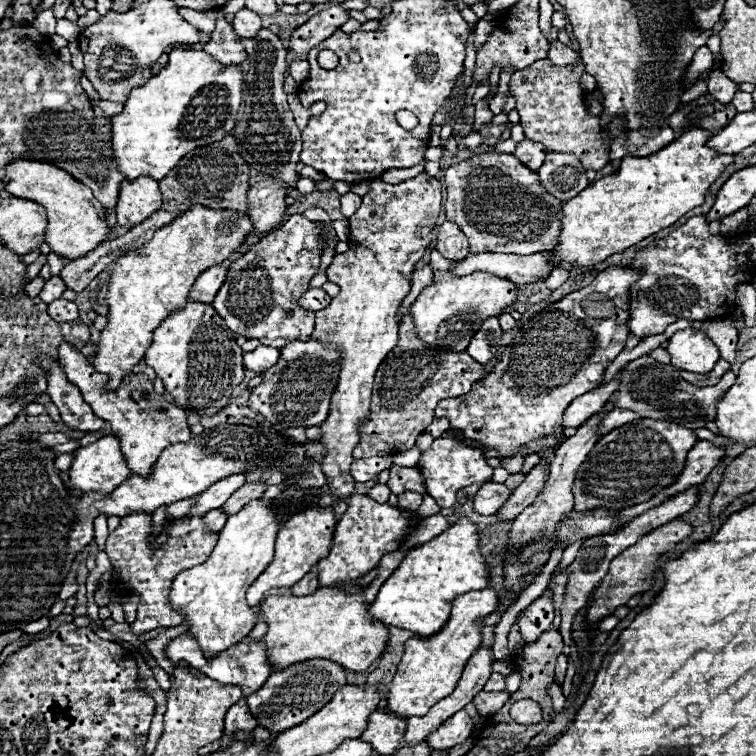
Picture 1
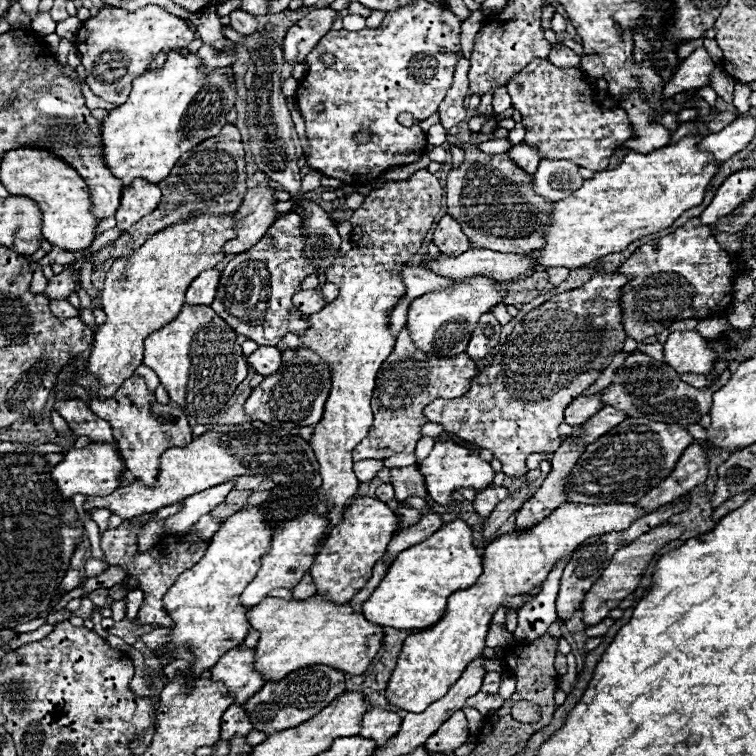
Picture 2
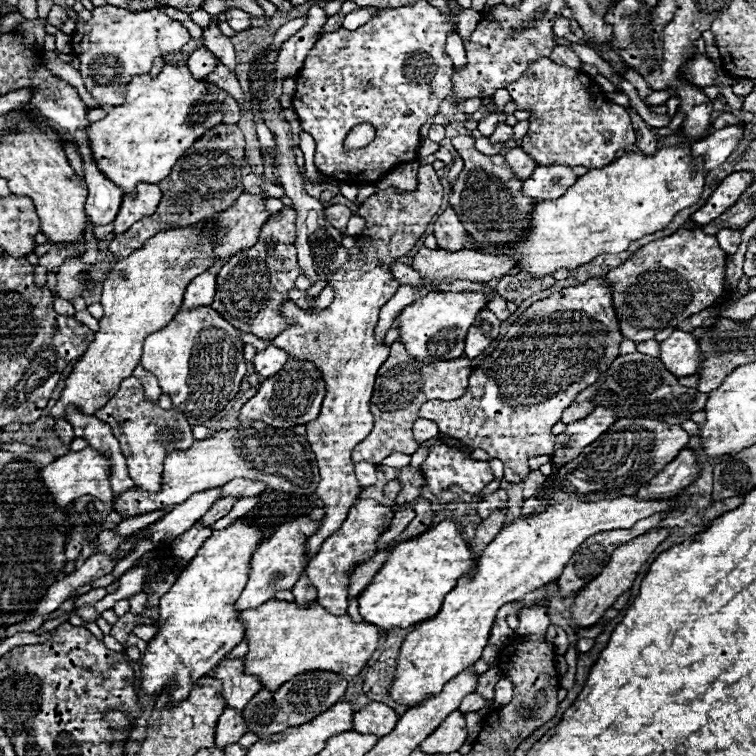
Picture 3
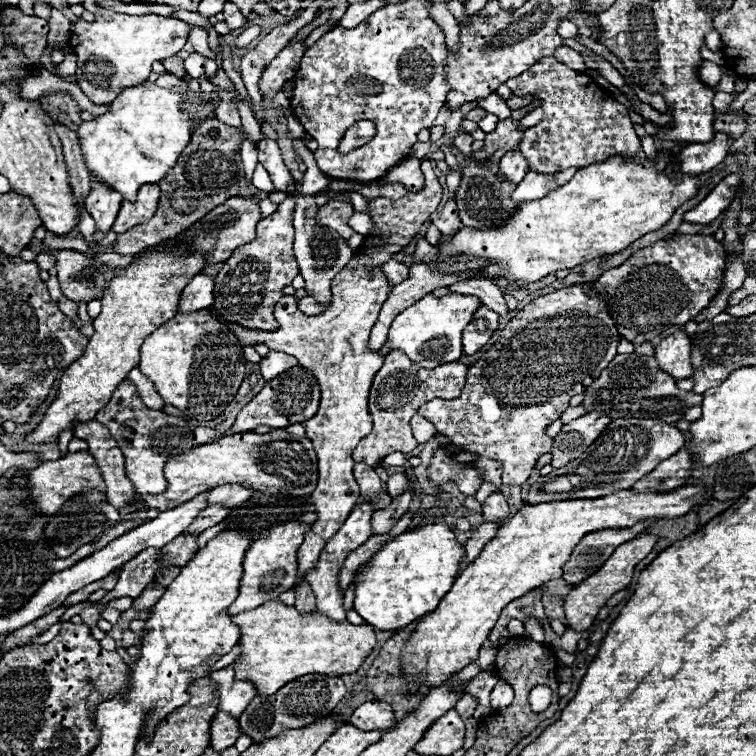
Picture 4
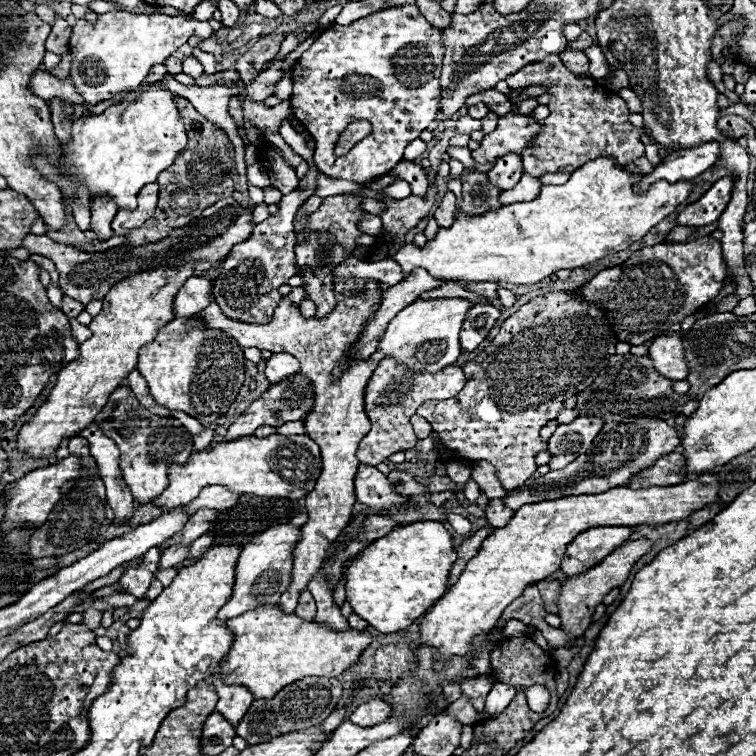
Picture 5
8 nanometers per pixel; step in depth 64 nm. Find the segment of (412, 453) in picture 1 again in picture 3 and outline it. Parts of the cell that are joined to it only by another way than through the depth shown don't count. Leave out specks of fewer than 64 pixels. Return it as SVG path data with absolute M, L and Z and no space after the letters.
M394 452L394 454L390 454L388 458L384 458L382 464L384 464L384 466L390 466L390 468L402 468L402 466L408 466L408 464L410 464L410 456L408 456L408 454Z

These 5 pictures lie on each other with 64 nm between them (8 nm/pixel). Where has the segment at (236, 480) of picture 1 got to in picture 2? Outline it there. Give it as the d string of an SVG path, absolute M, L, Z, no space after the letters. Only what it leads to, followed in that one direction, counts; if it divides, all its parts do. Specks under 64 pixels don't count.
M228 480L224 484L216 484L214 488L208 488L206 492L198 492L198 494L186 498L184 508L166 520L164 536L188 530L192 524L198 522L200 516L212 512L218 504L222 504L222 500L228 496L228 492L234 490L234 484L236 484L236 480Z

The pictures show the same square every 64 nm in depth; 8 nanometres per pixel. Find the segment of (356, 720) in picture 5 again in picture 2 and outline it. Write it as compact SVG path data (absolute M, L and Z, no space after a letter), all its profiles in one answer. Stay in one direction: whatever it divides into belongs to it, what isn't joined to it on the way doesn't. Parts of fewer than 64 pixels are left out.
M372 708L362 718L360 736L374 740L376 746L382 746L382 744L386 744L386 740L390 740L390 736L398 734L400 726L402 726L400 714L388 712L388 710L382 710L382 708Z

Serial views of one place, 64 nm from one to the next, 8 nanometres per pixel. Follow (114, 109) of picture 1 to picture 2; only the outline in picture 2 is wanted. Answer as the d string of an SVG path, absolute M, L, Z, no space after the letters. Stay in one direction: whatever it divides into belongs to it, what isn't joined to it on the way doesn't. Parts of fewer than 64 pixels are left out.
M84 84L84 88L82 88L82 94L84 94L84 98L86 98L86 104L88 104L88 108L90 108L90 110L94 110L94 108L104 108L104 110L108 110L108 112L110 112L110 110L114 110L114 108L116 108L114 104L110 104L110 102L104 102L102 98L94 96L86 84Z

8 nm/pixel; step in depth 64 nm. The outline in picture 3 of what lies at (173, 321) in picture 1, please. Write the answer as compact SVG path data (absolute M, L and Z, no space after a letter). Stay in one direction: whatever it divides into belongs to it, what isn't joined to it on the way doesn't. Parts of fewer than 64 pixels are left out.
M200 306L192 310L182 308L166 328L146 336L140 364L158 378L162 392L172 398L172 404L186 418L196 422L206 422L214 418L218 412L222 412L224 406L240 390L240 382L246 374L246 360L242 356L242 346L244 342L240 340L238 330L232 324L228 324L222 316L218 316L218 312L214 312L210 306Z

